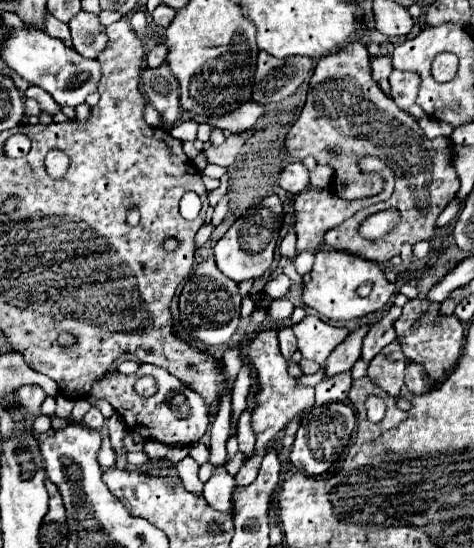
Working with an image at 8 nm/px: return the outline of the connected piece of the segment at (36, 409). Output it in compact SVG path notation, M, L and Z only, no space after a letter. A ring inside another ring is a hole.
M22 385L16 393L18 393L20 403L24 405L24 411L28 415L38 415L40 413L40 405L46 399L46 393L42 391L42 387L38 387L38 385Z

